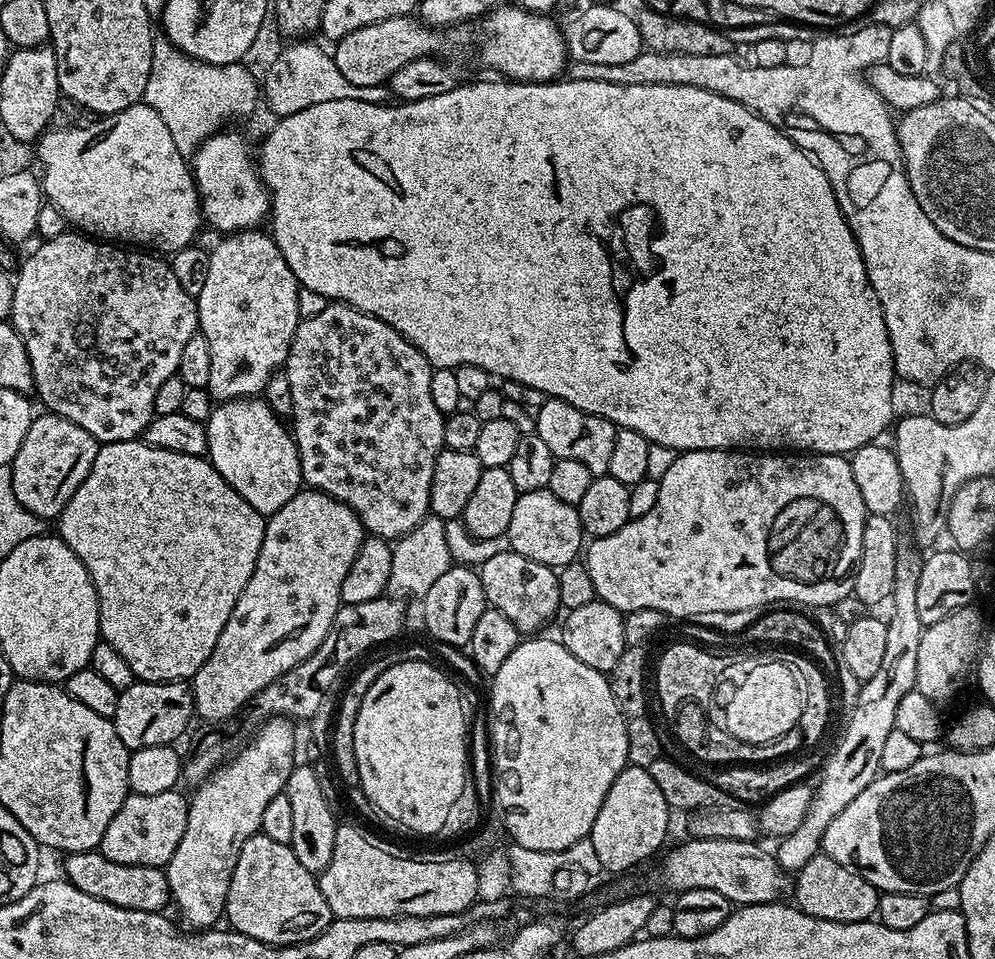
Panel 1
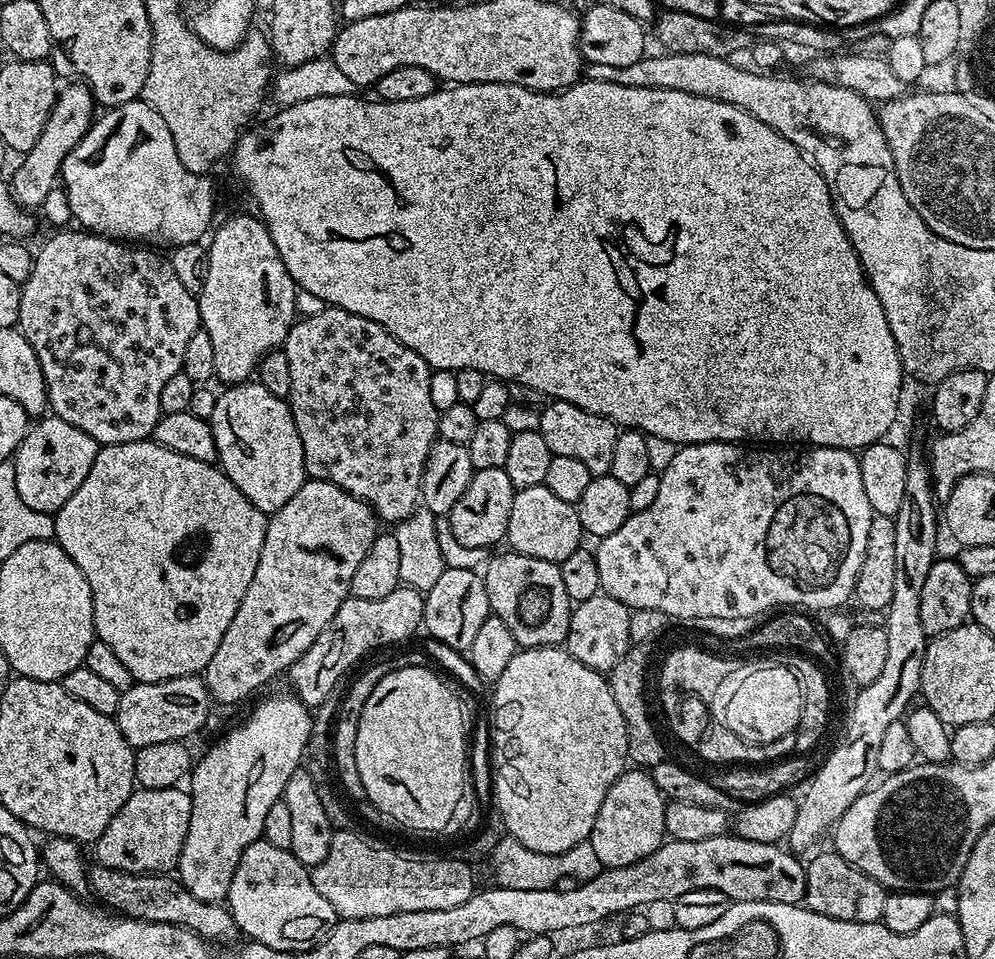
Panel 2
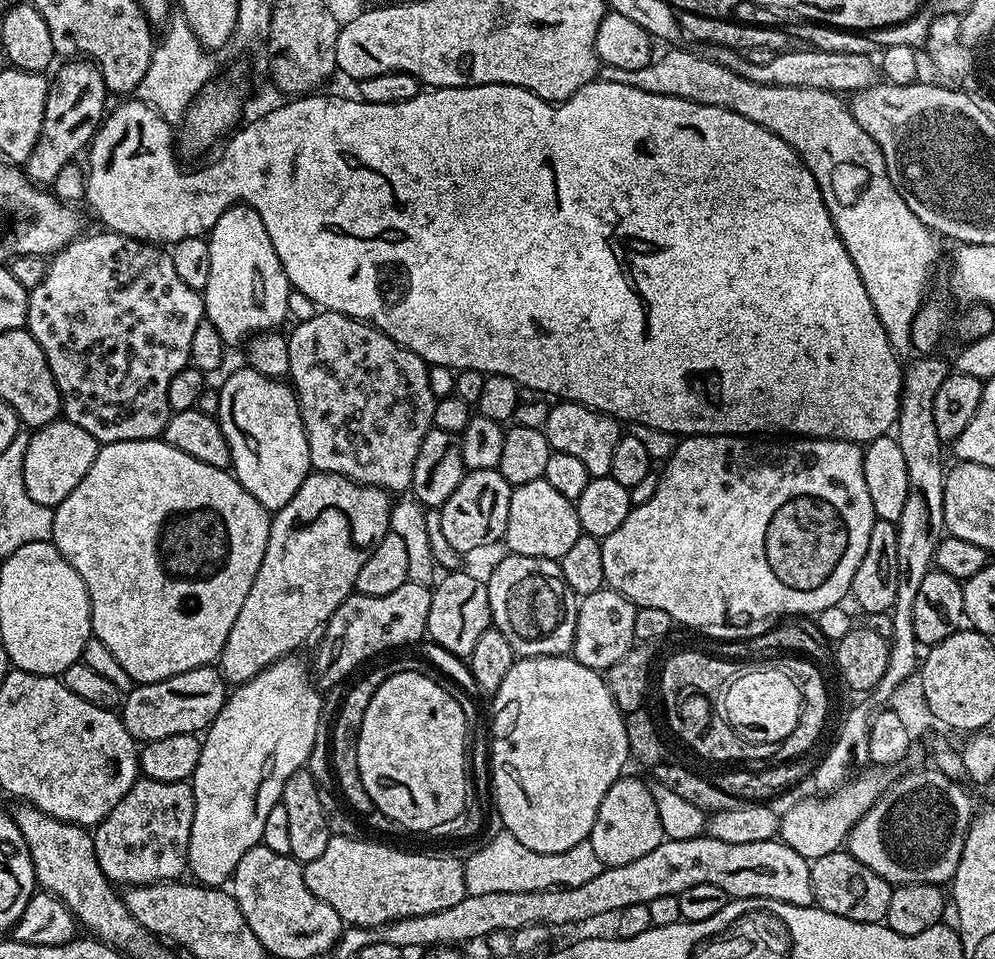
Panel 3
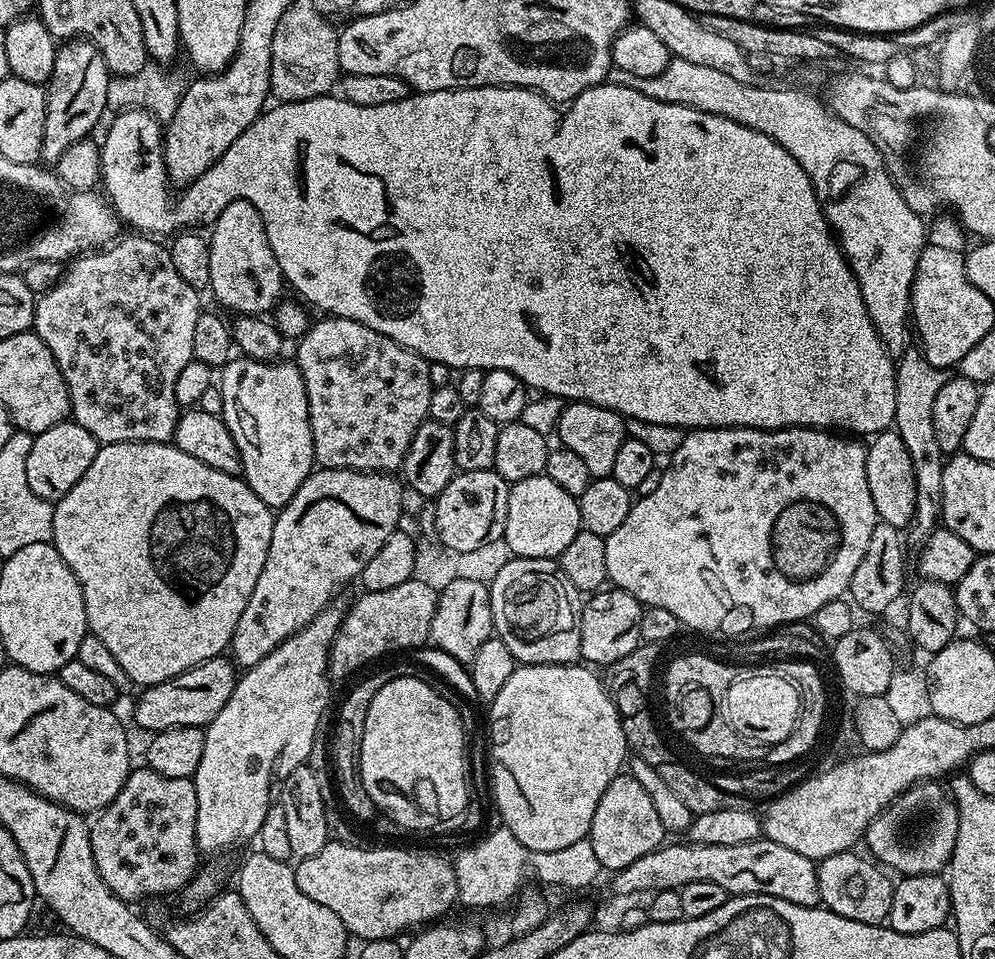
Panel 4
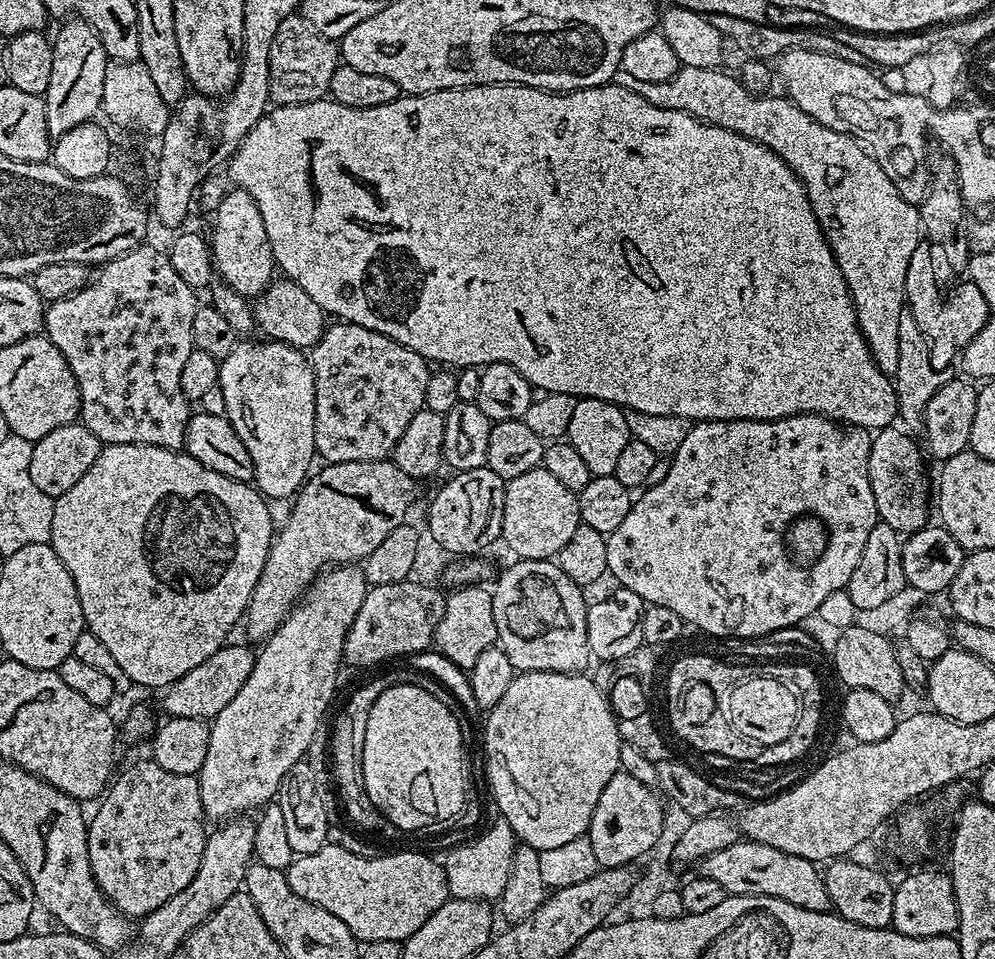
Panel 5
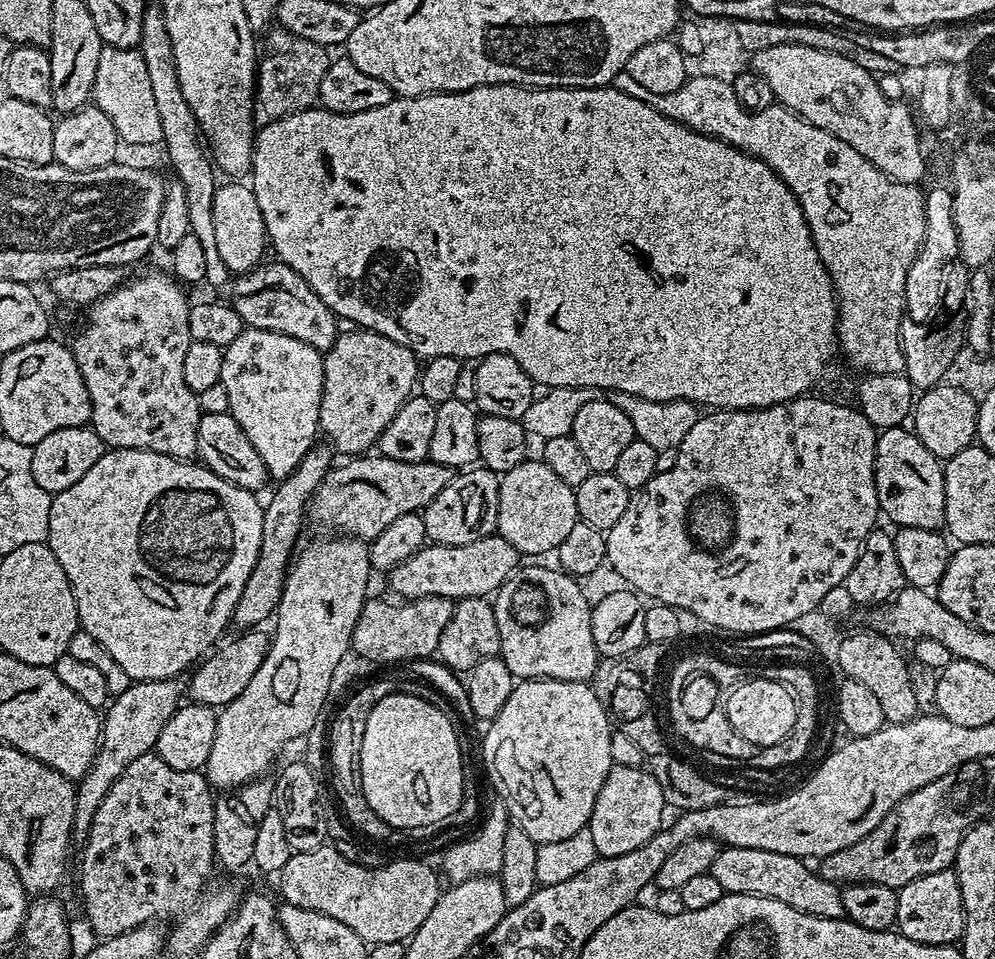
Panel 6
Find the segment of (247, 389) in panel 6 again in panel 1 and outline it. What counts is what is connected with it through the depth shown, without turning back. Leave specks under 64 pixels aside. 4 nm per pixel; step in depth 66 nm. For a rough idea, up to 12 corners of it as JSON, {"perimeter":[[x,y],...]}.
{"perimeter":[[263,398],[225,400],[207,459],[267,518],[301,491],[296,438]]}

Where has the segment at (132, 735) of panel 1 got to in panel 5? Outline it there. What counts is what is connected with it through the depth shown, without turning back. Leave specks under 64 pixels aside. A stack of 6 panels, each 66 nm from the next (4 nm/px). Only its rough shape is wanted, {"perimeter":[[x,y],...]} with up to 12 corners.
{"perimeter":[[225,643],[163,689],[169,717],[211,721],[246,686],[256,652]]}

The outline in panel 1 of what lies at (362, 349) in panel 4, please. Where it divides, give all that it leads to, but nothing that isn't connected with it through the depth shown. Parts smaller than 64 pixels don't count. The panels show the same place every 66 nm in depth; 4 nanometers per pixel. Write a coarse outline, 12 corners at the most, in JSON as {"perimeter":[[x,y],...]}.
{"perimeter":[[349,304],[282,369],[303,483],[395,542],[430,512],[428,359]]}

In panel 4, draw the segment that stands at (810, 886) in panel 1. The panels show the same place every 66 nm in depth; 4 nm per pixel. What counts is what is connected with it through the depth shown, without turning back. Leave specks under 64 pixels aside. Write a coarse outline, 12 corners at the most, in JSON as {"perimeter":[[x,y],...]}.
{"perimeter":[[849,850],[816,864],[820,904],[883,925],[893,881]]}

